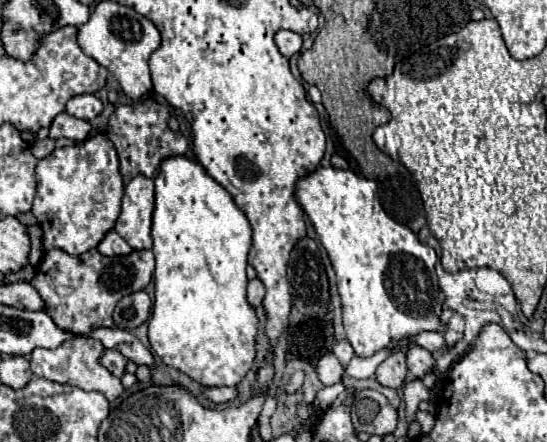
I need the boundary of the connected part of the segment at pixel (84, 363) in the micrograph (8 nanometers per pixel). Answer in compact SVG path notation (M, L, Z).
M75 336L75 338L59 344L59 348L35 348L35 352L29 354L31 372L35 376L41 376L41 378L57 382L57 384L71 384L71 386L79 386L89 392L101 392L109 402L113 402L115 398L119 398L123 394L125 388L123 388L121 380L115 378L99 362L103 352L105 352L105 348L99 340L87 338L87 336Z

